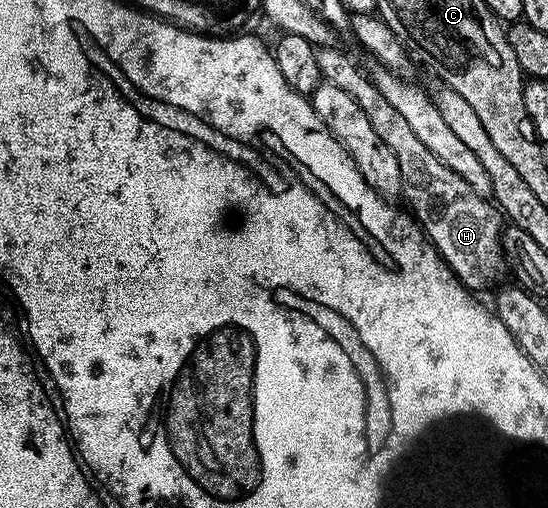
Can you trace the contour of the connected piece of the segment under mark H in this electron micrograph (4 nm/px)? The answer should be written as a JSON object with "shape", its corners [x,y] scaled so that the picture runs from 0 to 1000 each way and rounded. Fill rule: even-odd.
{"shape":[[[591,89],[578,98],[584,146],[597,161],[617,167],[617,175],[631,175],[631,183],[639,183],[639,191],[661,207],[661,222],[675,230],[675,246],[682,246],[690,270],[697,270],[697,278],[712,285],[719,309],[726,309],[735,390],[745,390],[752,406],[750,421],[774,449],[774,461],[796,496],[856,573],[878,577],[889,565],[903,567],[923,535],[916,423],[903,398],[865,380],[865,372],[858,372],[858,364],[850,364],[850,356],[843,356],[828,333],[807,325],[807,317],[799,317],[799,309],[792,309],[792,301],[785,301],[785,293],[763,278],[755,254],[748,254],[734,222],[726,222],[726,215],[719,215],[719,207],[697,191],[684,161],[657,142],[655,128],[631,102],[611,100],[609,94]]]}

